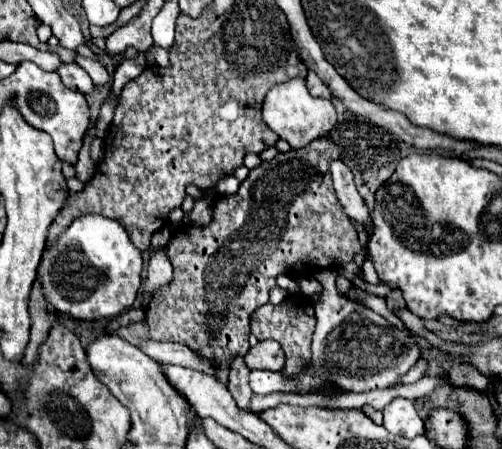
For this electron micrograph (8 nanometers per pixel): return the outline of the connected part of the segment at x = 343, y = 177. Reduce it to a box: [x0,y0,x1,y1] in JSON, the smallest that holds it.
[332,162,372,228]

